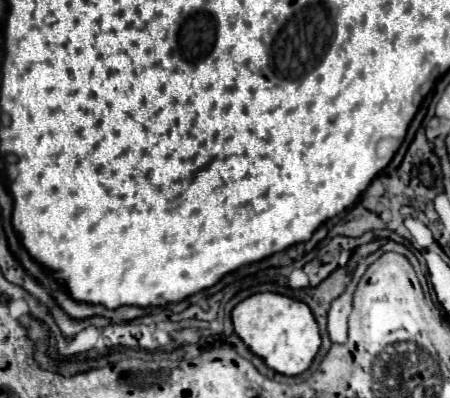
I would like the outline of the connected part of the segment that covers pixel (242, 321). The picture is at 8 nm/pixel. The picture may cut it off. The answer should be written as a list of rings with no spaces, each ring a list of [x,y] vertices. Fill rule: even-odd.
[[[256,293],[244,299],[234,307],[232,323],[234,323],[234,333],[244,341],[244,345],[254,355],[258,355],[276,373],[288,377],[302,375],[312,365],[320,349],[320,333],[312,317],[312,311],[308,309],[306,303],[284,295]]]

